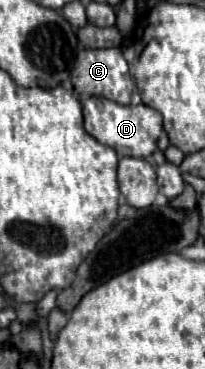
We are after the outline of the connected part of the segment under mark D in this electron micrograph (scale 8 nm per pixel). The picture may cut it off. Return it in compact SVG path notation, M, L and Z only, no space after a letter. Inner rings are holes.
M87 98L83 100L83 116L85 116L85 132L91 134L105 146L111 146L119 156L147 158L157 150L157 140L163 132L163 116L153 108L139 106L119 106L109 100Z

